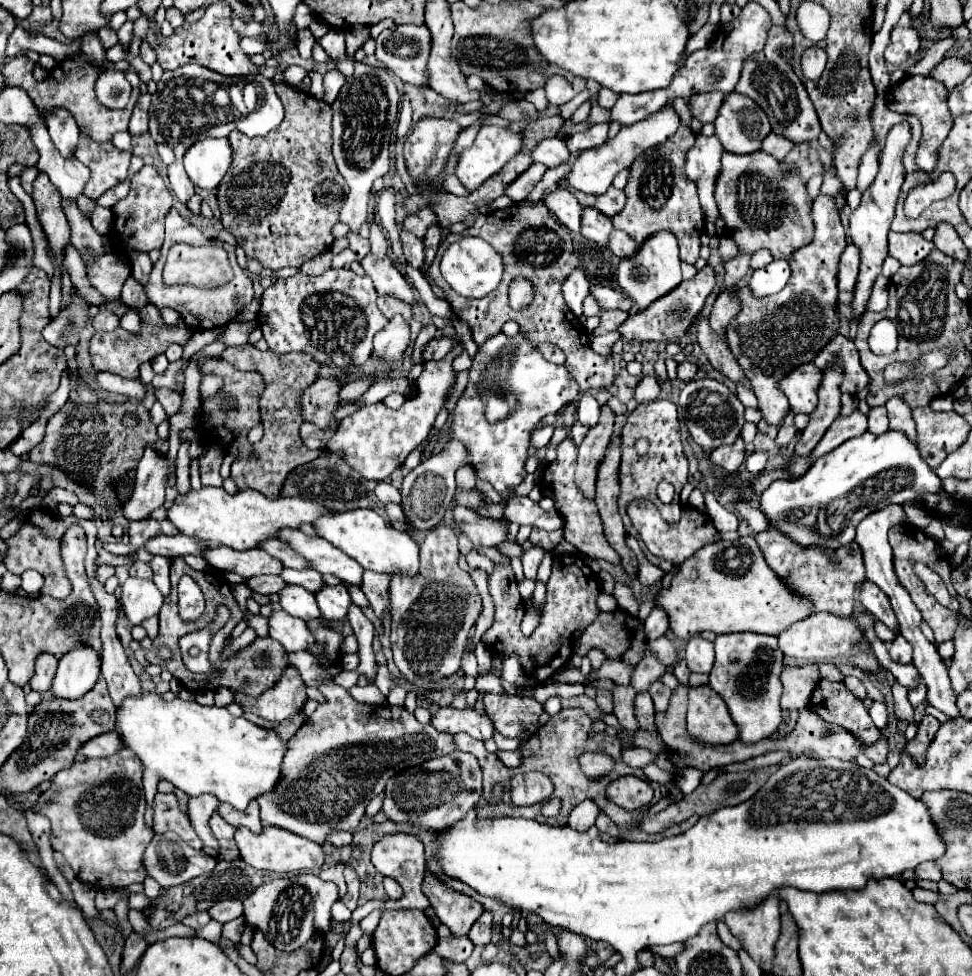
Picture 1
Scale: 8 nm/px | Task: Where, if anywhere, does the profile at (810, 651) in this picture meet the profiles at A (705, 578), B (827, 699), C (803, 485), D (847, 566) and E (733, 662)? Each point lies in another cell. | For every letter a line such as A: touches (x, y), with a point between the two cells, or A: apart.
A: touches (794, 622)
B: apart
C: apart
D: touches (832, 614)
E: touches (780, 649)

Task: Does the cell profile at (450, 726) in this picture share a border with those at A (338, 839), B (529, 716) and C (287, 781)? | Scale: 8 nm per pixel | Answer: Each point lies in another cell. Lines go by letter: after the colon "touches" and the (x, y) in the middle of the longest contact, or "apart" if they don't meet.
A: apart
B: touches (492, 722)
C: touches (441, 731)

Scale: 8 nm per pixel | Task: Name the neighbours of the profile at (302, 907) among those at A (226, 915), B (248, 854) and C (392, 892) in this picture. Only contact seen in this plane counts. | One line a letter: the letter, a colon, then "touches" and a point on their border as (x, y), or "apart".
A: touches (243, 907)
B: touches (293, 873)
C: apart

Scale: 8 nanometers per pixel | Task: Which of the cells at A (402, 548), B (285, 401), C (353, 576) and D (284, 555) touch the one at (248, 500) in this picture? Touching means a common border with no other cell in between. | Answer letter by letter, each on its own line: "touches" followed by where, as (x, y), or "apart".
A: touches (320, 515)
B: touches (260, 492)
C: touches (284, 527)
D: touches (264, 539)

